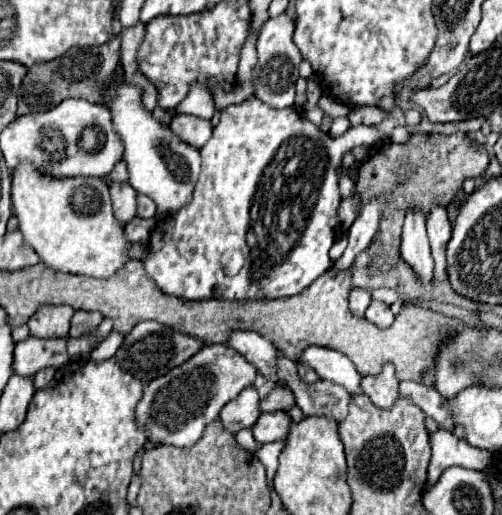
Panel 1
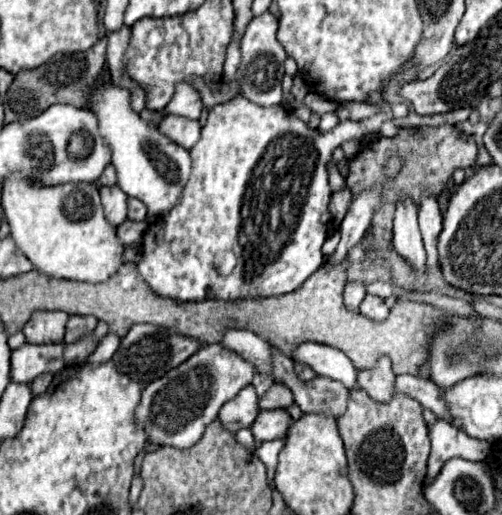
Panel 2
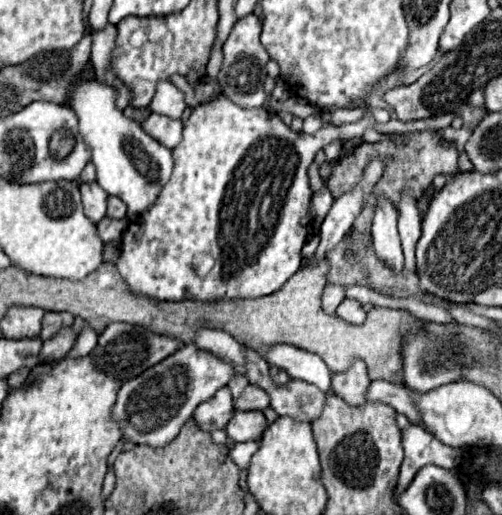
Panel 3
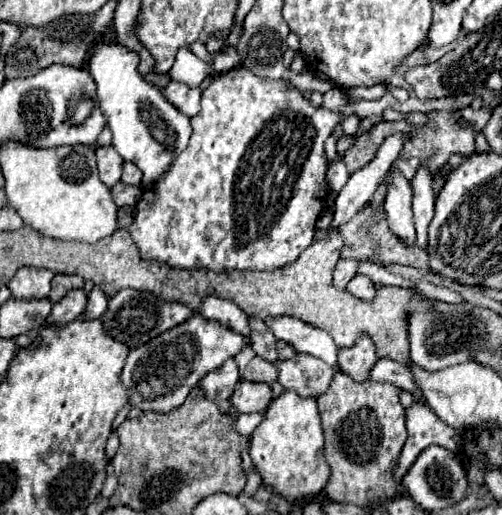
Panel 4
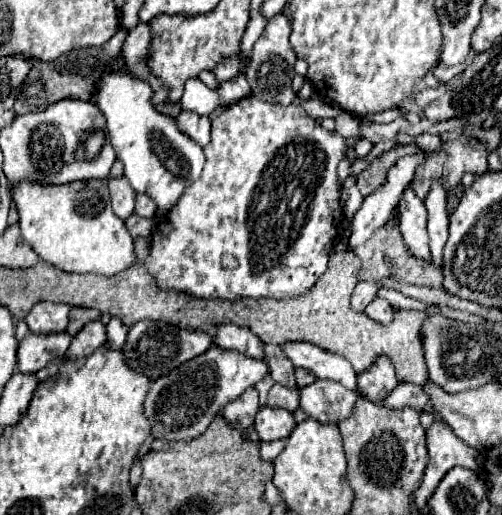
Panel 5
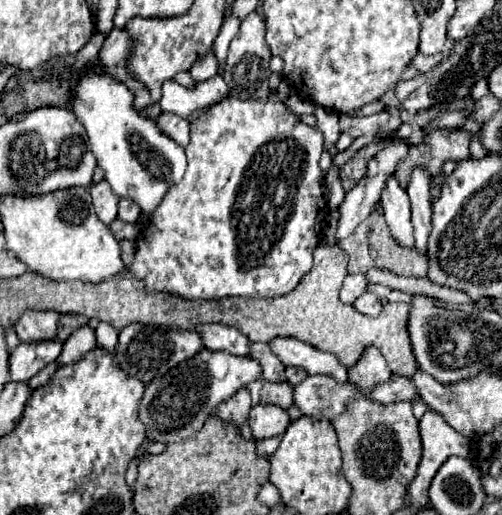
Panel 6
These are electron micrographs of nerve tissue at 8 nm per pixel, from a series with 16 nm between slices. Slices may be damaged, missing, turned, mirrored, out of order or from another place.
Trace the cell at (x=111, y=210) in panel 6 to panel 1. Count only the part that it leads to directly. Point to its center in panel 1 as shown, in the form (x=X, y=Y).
(x=124, y=197)

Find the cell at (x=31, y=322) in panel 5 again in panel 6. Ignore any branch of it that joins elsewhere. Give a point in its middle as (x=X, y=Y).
(x=36, y=325)

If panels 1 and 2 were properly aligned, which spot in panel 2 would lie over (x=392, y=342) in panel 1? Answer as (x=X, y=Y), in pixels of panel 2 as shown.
(x=388, y=336)

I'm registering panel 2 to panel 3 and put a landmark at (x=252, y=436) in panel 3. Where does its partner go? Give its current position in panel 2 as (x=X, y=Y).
(x=278, y=434)

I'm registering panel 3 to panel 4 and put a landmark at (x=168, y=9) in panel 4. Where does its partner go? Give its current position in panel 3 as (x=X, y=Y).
(x=145, y=41)

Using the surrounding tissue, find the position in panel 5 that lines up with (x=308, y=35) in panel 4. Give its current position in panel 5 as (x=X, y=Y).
(x=317, y=61)

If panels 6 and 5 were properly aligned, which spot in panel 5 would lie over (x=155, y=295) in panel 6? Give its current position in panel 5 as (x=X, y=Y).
(x=167, y=291)

